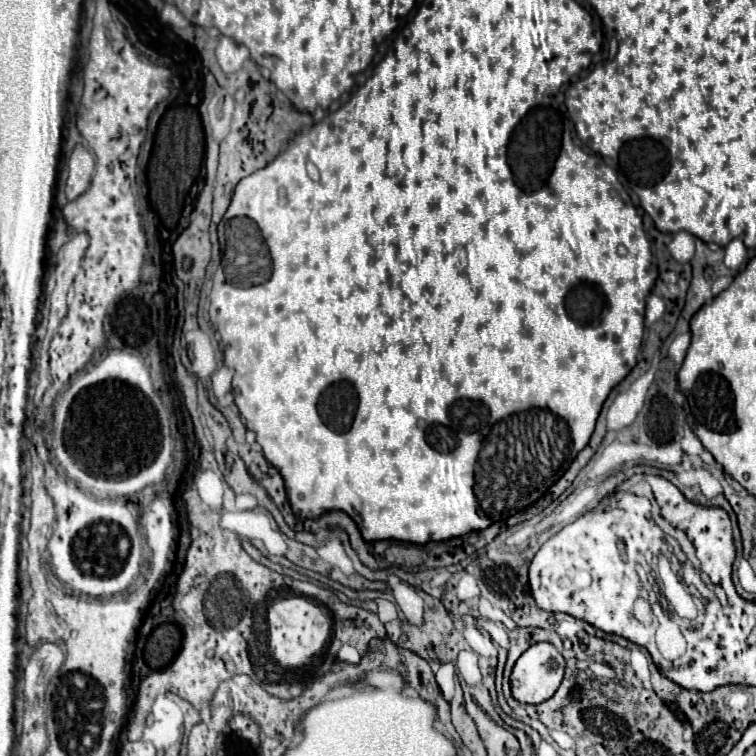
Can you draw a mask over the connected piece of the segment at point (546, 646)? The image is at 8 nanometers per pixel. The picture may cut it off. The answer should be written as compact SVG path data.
M550 642L532 644L514 664L512 696L522 704L540 704L554 696L564 678L564 658Z

